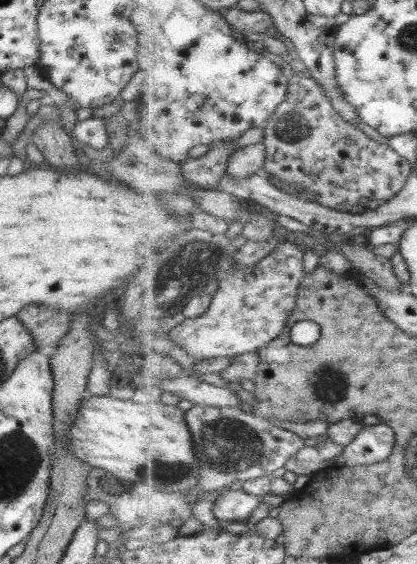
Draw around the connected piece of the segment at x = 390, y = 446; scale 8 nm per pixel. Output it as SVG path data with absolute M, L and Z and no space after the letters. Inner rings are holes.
M383 422L376 426L365 426L351 444L344 446L341 457L331 460L331 464L354 467L385 461L395 449L395 440L393 428Z

